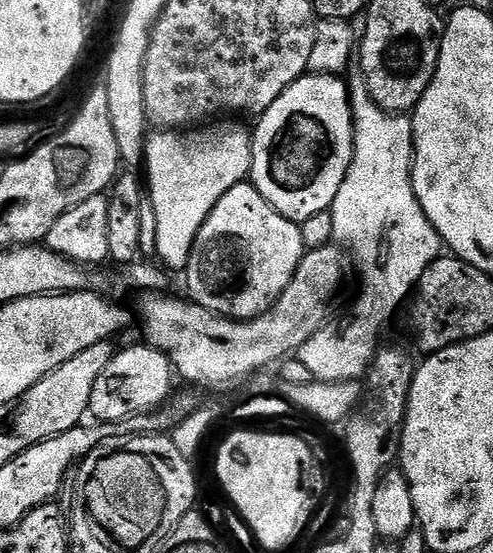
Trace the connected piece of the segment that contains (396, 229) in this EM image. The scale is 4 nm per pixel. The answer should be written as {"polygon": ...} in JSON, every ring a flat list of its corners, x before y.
{"polygon":[[360,75,354,77,349,94,349,104,353,107,353,158,343,179,343,187,339,187,339,195,335,195,331,214,333,236,347,250,352,264,353,261,357,264,361,286,357,289,353,306,346,313,338,312,335,319,326,321,325,326,315,335,311,335,311,339,307,339,307,343,303,343,303,347,295,354,299,363,307,367,312,380,327,384,339,384,341,381,360,382,368,374,369,367,373,364,373,354,379,348,377,335,381,328,396,315,397,308,405,300,406,304,414,296,423,279,423,271,427,271,427,267,431,267,431,263,435,263,443,253,442,239,427,219,423,207,419,207,413,190,415,170,412,120,405,115,385,113,369,97,365,78]]}

